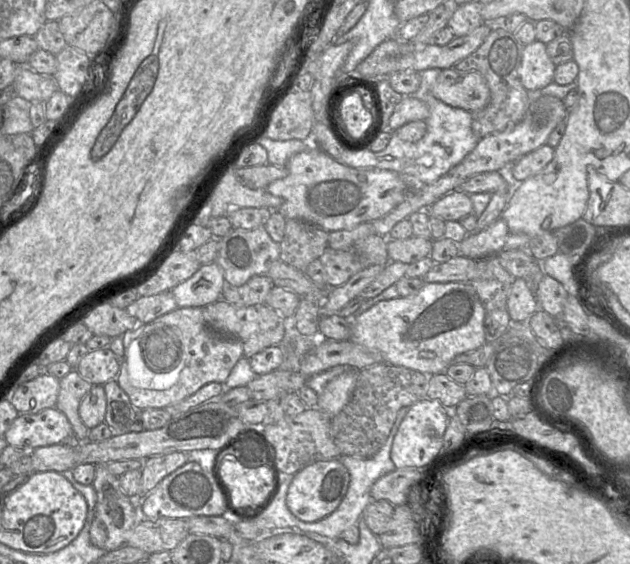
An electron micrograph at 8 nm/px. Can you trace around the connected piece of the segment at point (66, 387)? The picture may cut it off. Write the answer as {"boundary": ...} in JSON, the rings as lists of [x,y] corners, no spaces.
{"boundary":[[[72,369],[60,379],[59,386],[55,408],[66,416],[76,437],[81,442],[87,441],[90,429],[84,425],[79,416],[79,406],[93,385],[84,380],[75,369]]]}

